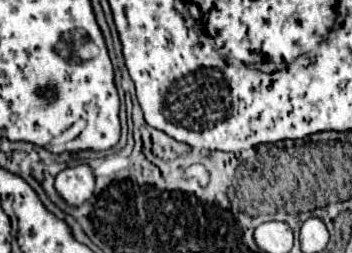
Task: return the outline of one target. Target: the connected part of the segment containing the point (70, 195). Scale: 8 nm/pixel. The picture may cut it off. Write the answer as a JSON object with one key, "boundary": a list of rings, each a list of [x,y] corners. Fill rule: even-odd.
{"boundary":[[[84,164],[66,168],[56,176],[54,188],[70,206],[80,206],[94,194],[94,172]]]}

